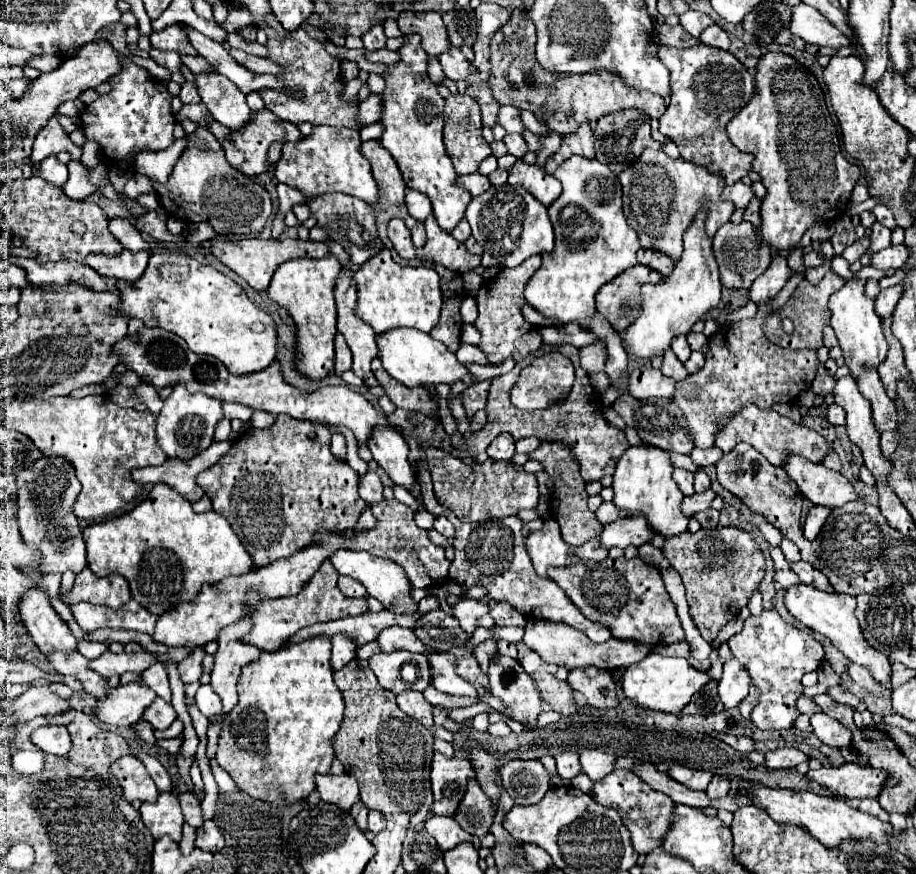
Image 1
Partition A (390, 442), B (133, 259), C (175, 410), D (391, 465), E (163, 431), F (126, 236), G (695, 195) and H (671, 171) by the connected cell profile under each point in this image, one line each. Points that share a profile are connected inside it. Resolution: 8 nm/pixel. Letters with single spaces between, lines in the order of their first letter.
A D
B
C E
F
G H

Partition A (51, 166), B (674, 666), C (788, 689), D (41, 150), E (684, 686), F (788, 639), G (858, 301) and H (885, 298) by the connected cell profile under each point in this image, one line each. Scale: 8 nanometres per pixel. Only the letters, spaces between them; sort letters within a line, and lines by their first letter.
A
B E
C F
D
G
H

